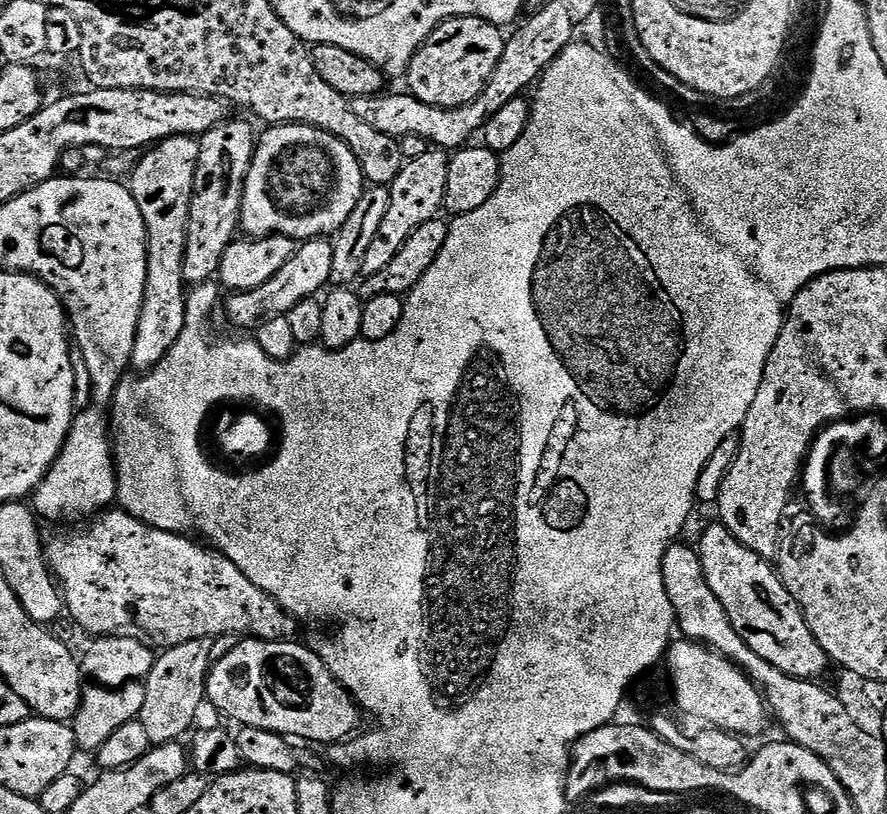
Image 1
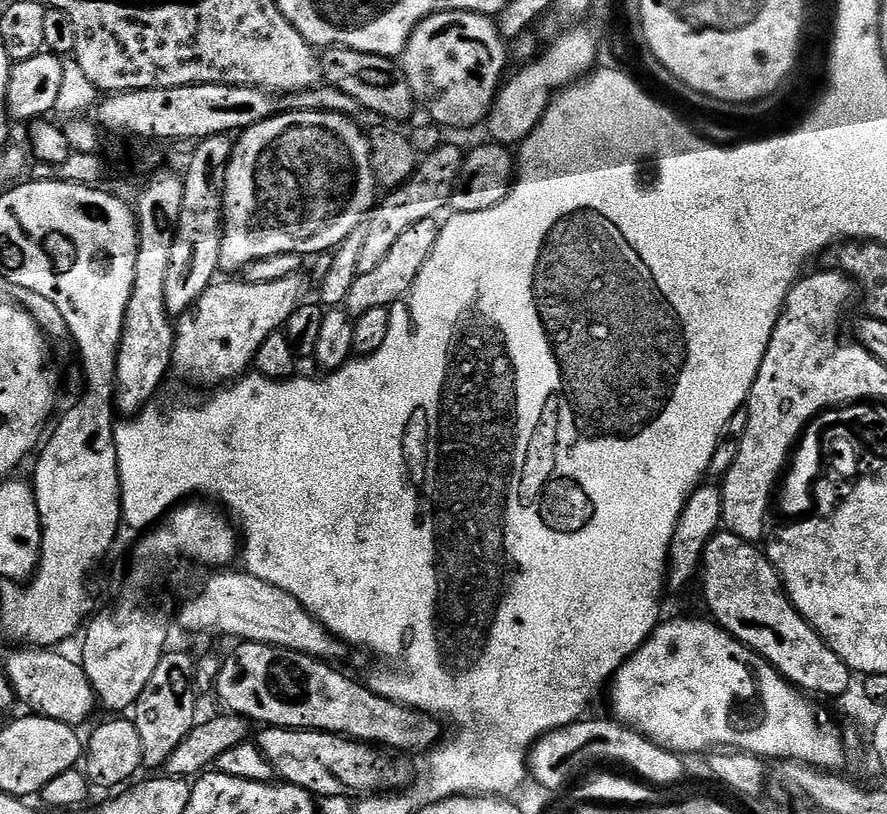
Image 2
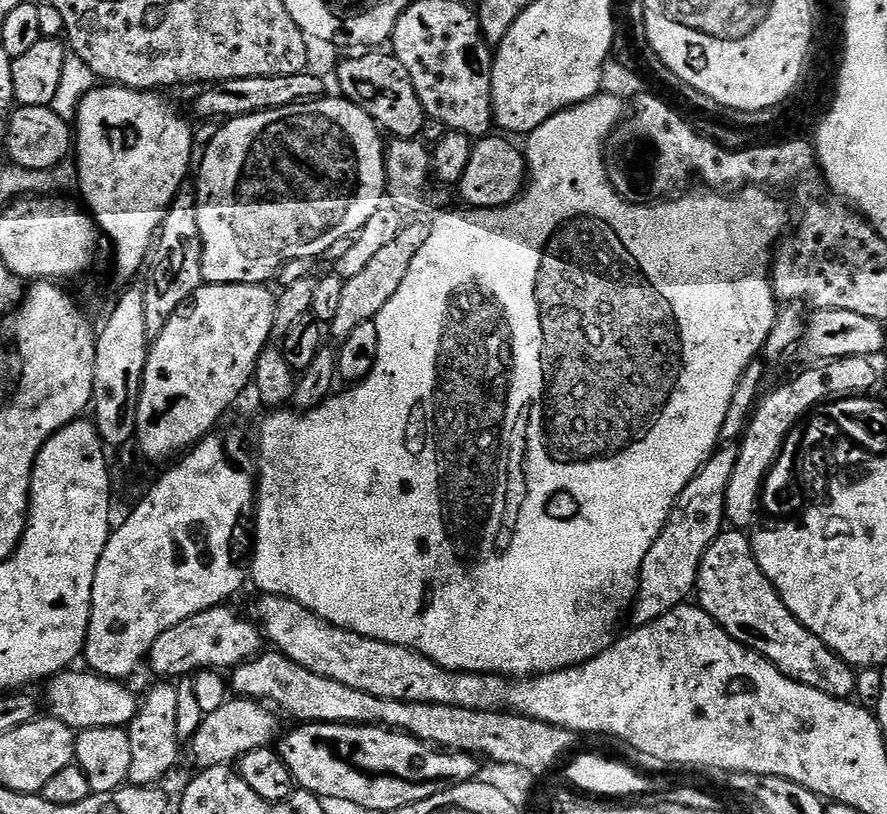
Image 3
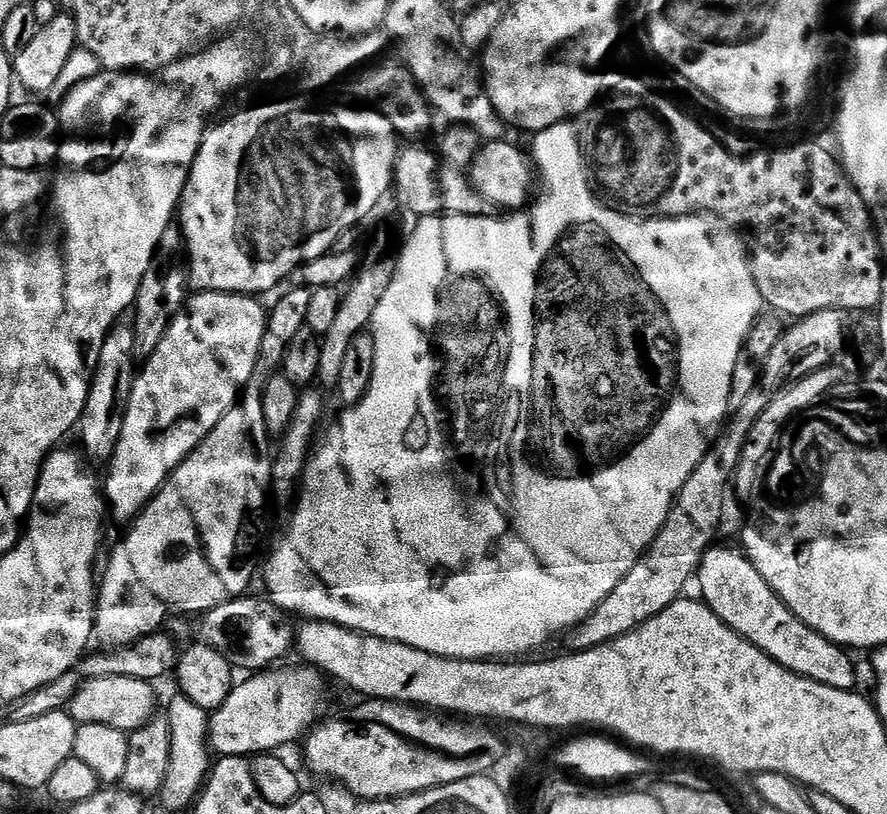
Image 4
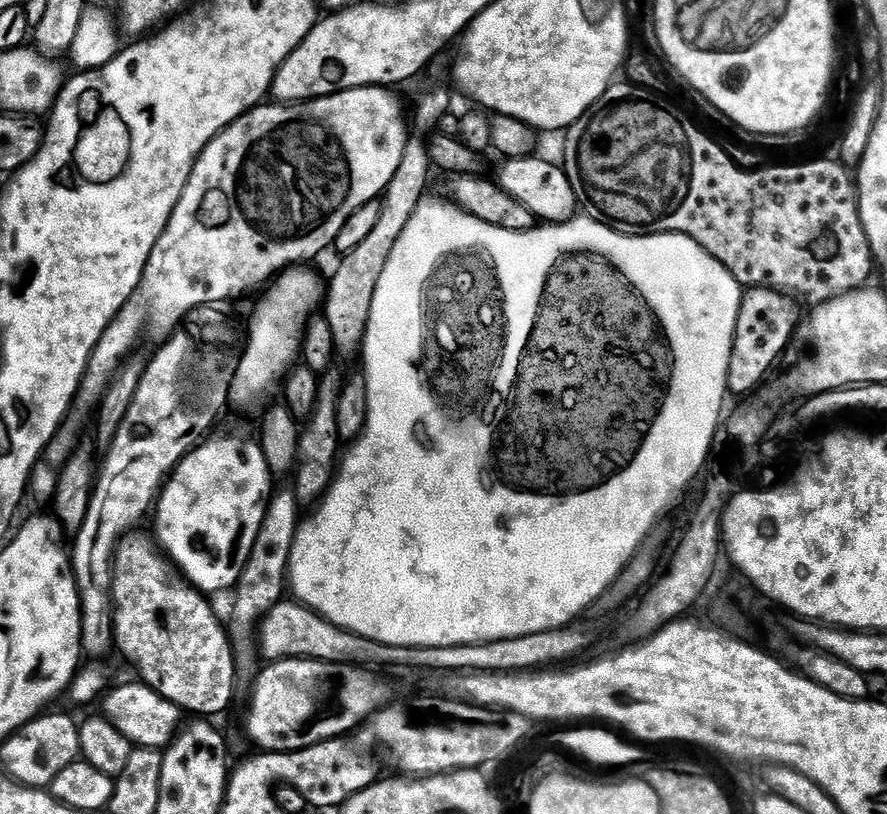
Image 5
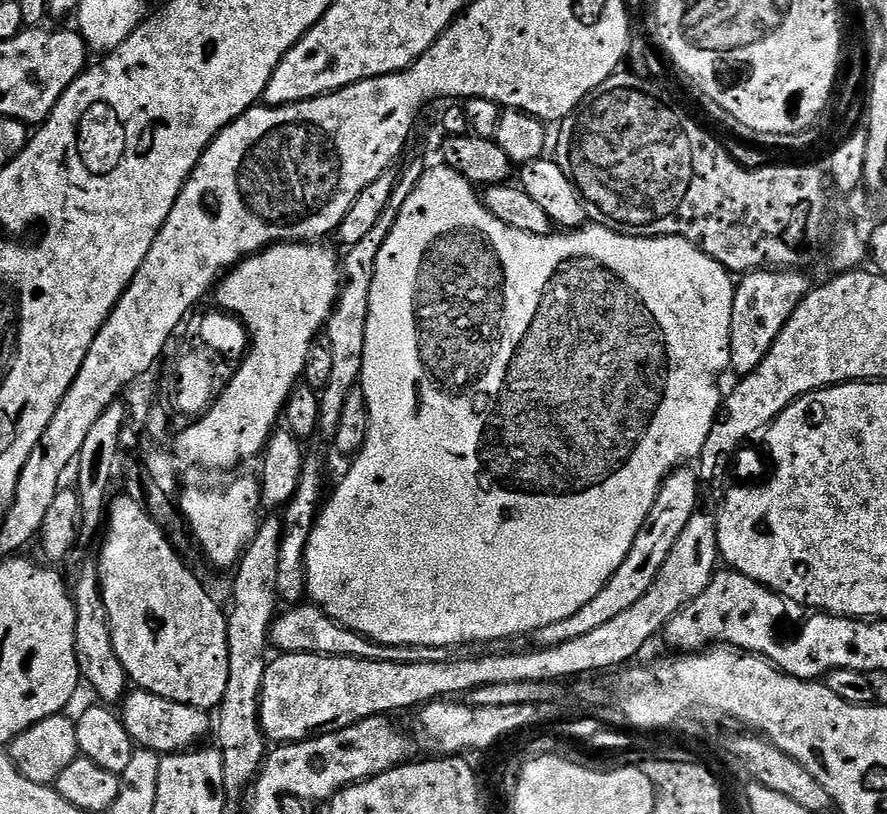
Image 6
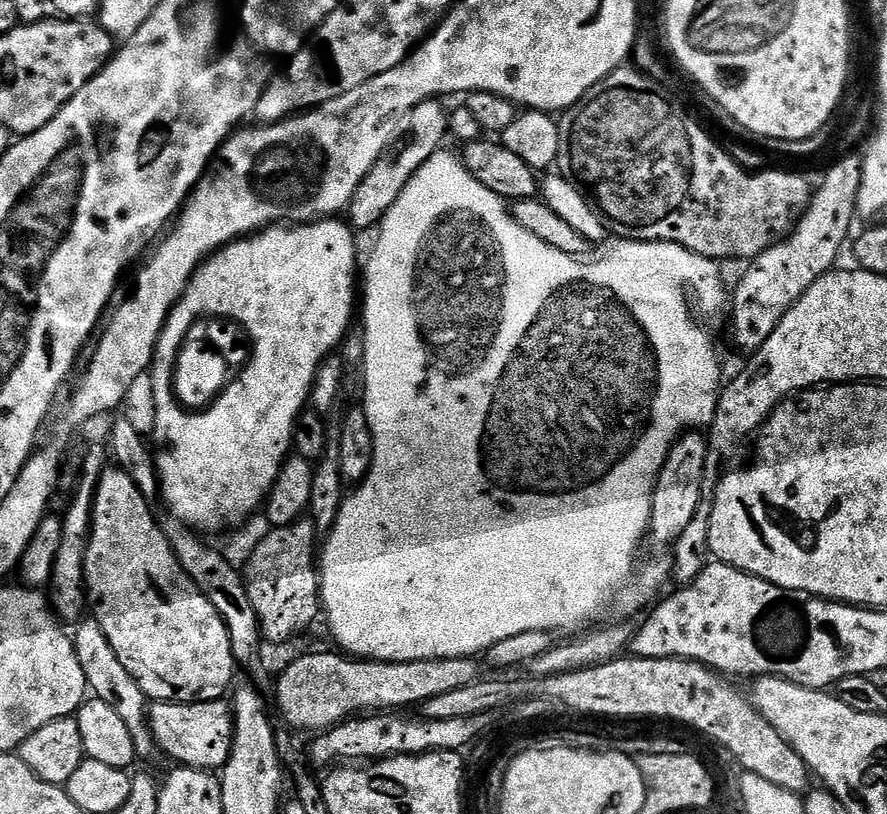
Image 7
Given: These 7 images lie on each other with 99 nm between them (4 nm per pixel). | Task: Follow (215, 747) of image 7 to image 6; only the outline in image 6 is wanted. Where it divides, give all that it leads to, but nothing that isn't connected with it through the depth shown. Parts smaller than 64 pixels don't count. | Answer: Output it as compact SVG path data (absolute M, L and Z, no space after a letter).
M141 690L129 691L123 697L122 703L124 703L122 719L133 741L139 747L149 748L154 753L171 754L191 749L199 745L201 743L199 740L208 732L209 713L203 708L163 700L154 693Z

